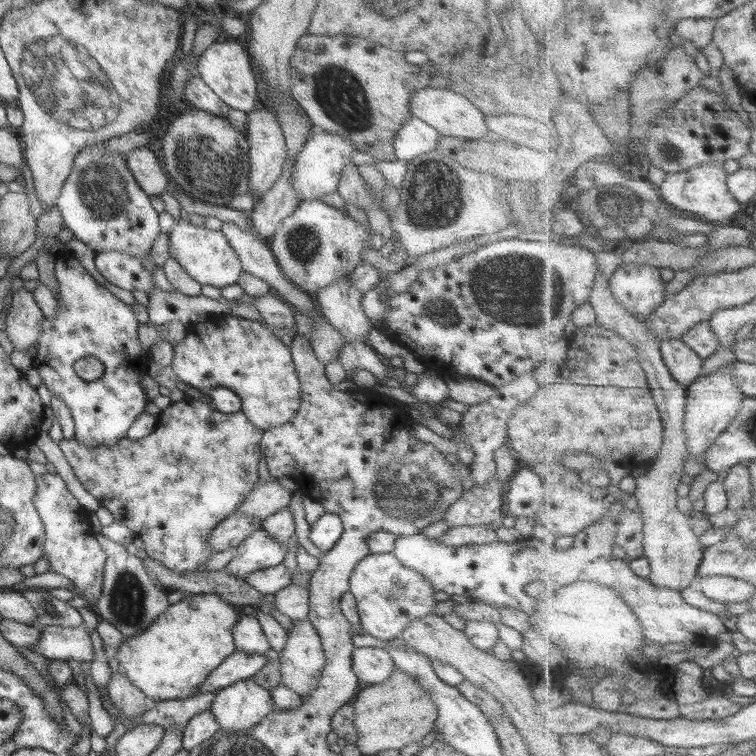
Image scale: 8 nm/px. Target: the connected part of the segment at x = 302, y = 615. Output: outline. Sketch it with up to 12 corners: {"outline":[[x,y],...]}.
{"outline":[[291,583],[273,606],[293,621],[310,612],[307,587]]}

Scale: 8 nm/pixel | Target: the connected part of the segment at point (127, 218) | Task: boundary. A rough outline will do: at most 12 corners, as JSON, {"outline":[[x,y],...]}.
{"outline":[[108,140],[74,159],[55,206],[95,253],[142,258],[159,213]]}

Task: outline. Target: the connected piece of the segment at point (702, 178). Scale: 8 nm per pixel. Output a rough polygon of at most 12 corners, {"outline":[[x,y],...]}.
{"outline":[[724,162],[669,173],[658,190],[674,212],[730,223],[742,203]]}

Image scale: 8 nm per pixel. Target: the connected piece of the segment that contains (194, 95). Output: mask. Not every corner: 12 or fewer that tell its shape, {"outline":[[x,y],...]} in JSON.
{"outline":[[199,77],[183,90],[189,107],[226,117],[231,109]]}

